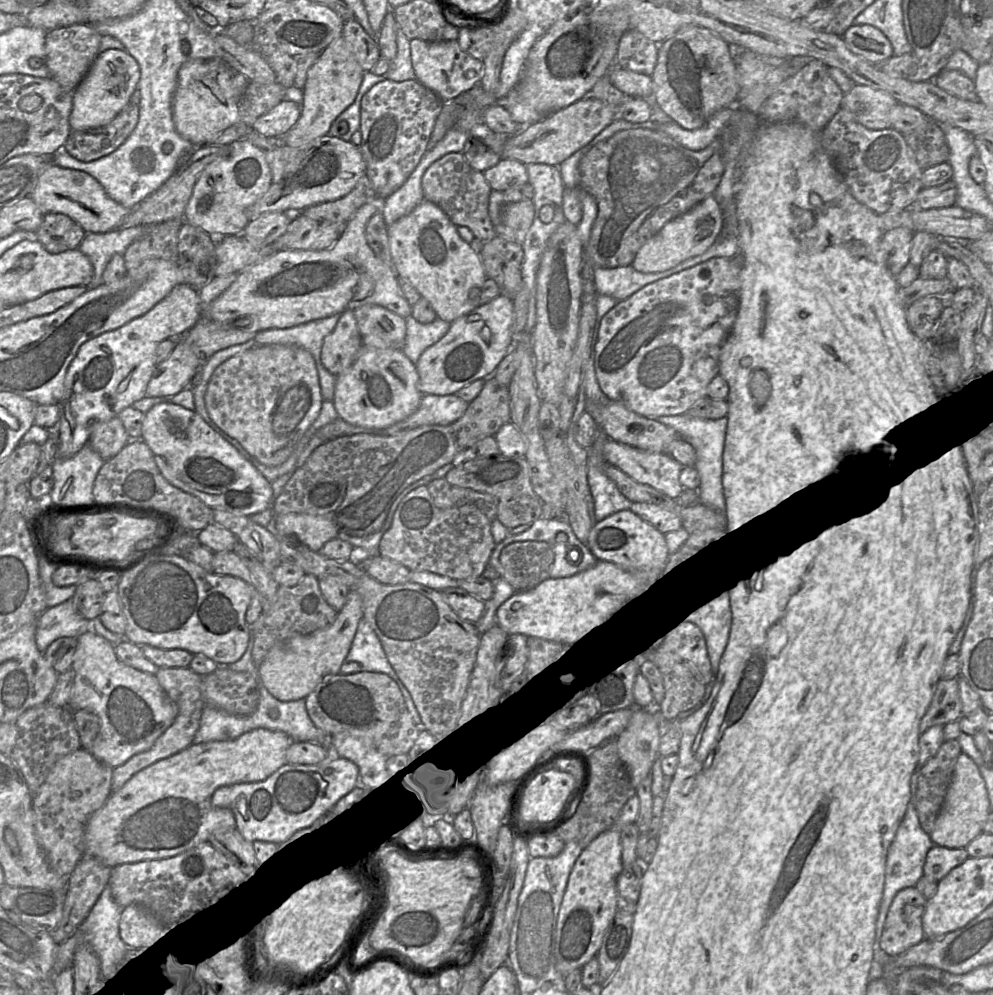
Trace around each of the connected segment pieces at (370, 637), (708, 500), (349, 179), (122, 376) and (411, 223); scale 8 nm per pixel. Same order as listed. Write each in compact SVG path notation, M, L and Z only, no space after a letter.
M364 617L358 624L351 648L340 667L341 674L357 672L377 672L390 676L398 684L414 723L421 726L421 718L411 694L391 666L378 635Z
M689 414L660 416L657 420L674 430L678 435L686 440L696 451L696 462L694 467L700 477L698 487L699 499L712 510L725 515L725 494L722 483L723 476L723 451L725 445L728 418L703 419L693 417Z
M254 129L248 131L245 139L263 151L272 173L268 191L250 208L250 221L264 213L283 213L288 209L302 211L340 199L350 193L366 174L366 164L360 148L351 141L329 134L300 148L286 145L281 137L267 137Z
M187 285L175 286L172 291L147 313L137 317L121 327L104 332L83 343L70 363L65 380L65 393L59 403L60 420L58 422L58 456L69 458L88 444L90 425L94 421L106 421L116 417L124 408L147 396L146 389L156 368L156 349L165 339L175 339L185 334L201 318L201 302L198 290Z
M423 200L413 211L387 228L392 267L399 278L406 279L432 306L437 317L452 323L481 305L482 287L488 278L480 256L480 242L465 242L449 217L435 204Z

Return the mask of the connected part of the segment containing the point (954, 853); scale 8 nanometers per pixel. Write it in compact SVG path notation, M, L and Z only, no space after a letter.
M934 845L927 853L923 867L923 876L939 882L952 869L961 865L968 858L965 848L952 849Z

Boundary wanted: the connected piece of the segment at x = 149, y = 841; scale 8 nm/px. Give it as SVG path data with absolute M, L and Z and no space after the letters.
M258 728L233 740L192 743L182 751L142 769L119 790L111 792L103 806L89 817L83 838L83 854L114 868L173 857L207 842L214 831L236 829L232 811L212 804L213 793L220 787L265 780L286 764L286 750L292 742L296 741L284 732Z

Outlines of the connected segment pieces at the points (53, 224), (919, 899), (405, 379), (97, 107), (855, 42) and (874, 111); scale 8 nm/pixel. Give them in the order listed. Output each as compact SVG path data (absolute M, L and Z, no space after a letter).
M47 213L34 237L51 254L77 249L86 232L64 214Z
M915 887L904 888L896 894L878 944L884 956L896 957L925 938L922 917L926 902Z
M362 344L361 350L359 351L358 355L356 356L352 364L346 370L344 370L342 373L340 373L338 376L335 377L336 377L336 384L334 390L334 397L332 401L334 404L334 408L338 413L340 419L355 426L361 426L371 429L387 428L412 415L418 409L421 399L423 397L423 394L419 390L419 376L415 364L413 364L402 352L402 350L399 349L379 349L374 347L363 346Z
M107 49L97 54L93 64L73 91L73 104L69 117L72 131L82 131L105 126L129 103L137 89L140 70L128 52Z
M852 25L842 38L853 53L871 63L887 60L894 55L888 38L871 25Z
M854 84L851 90L844 94L841 107L847 110L853 118L872 130L883 130L891 128L889 118L890 110L897 104L897 101L888 93L873 89L869 86Z

